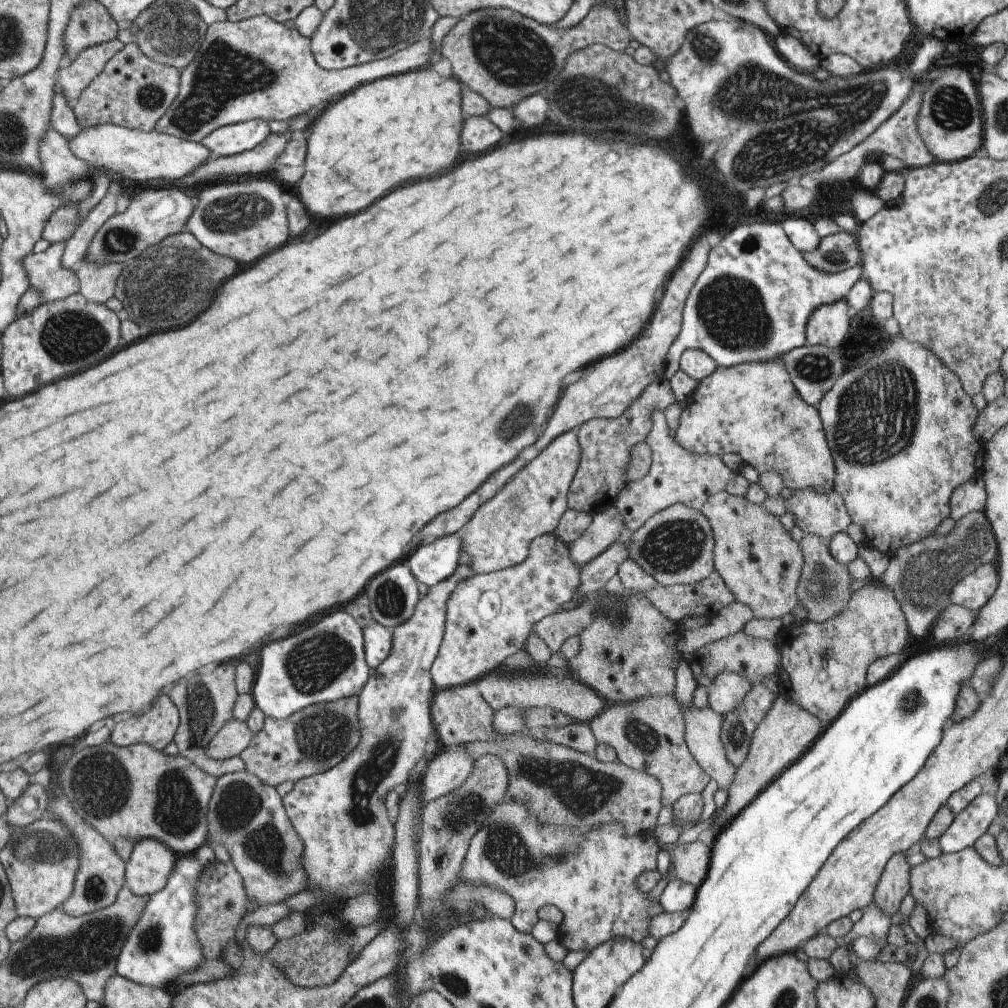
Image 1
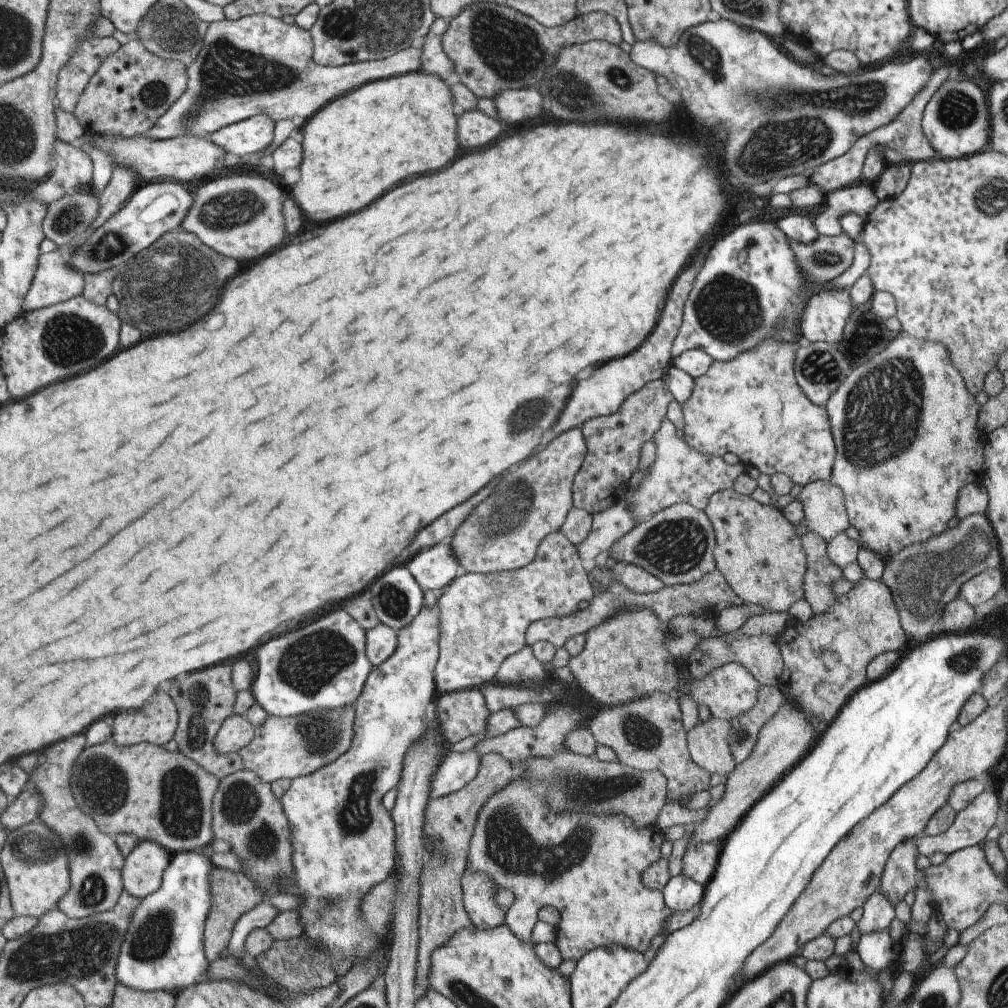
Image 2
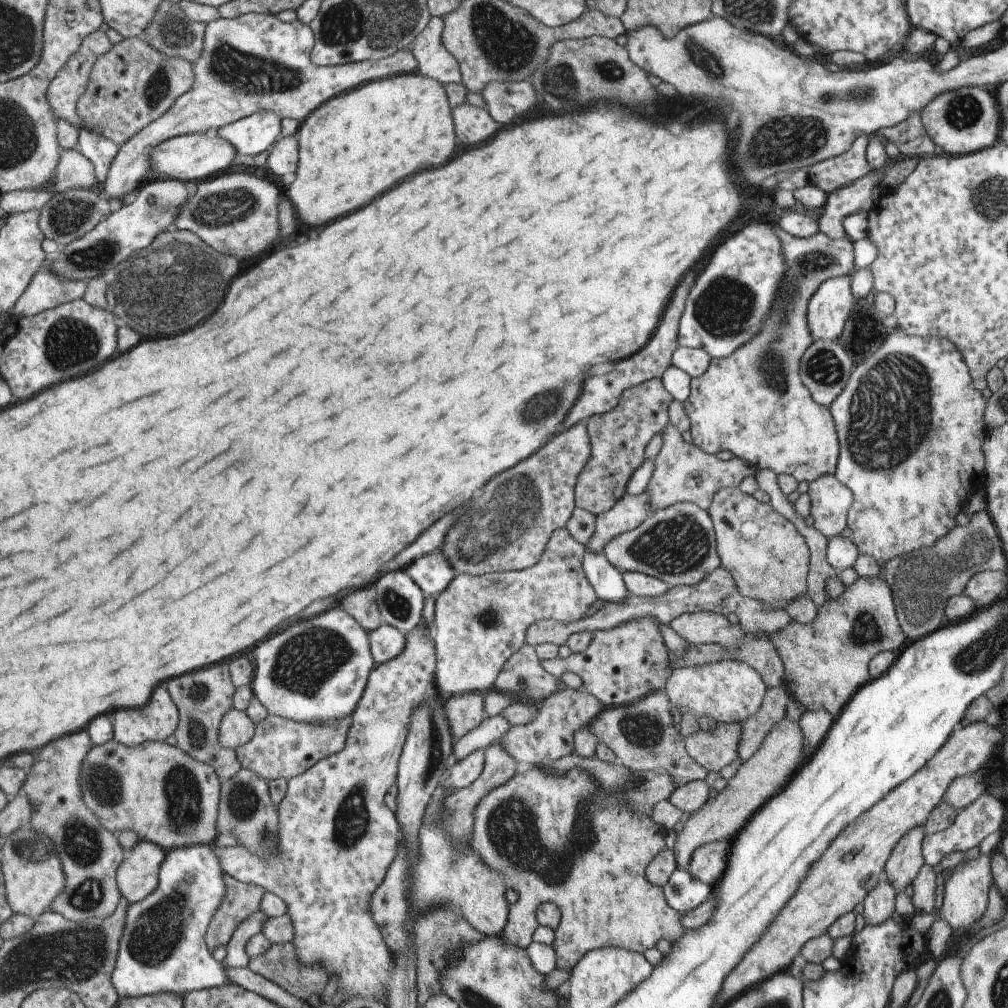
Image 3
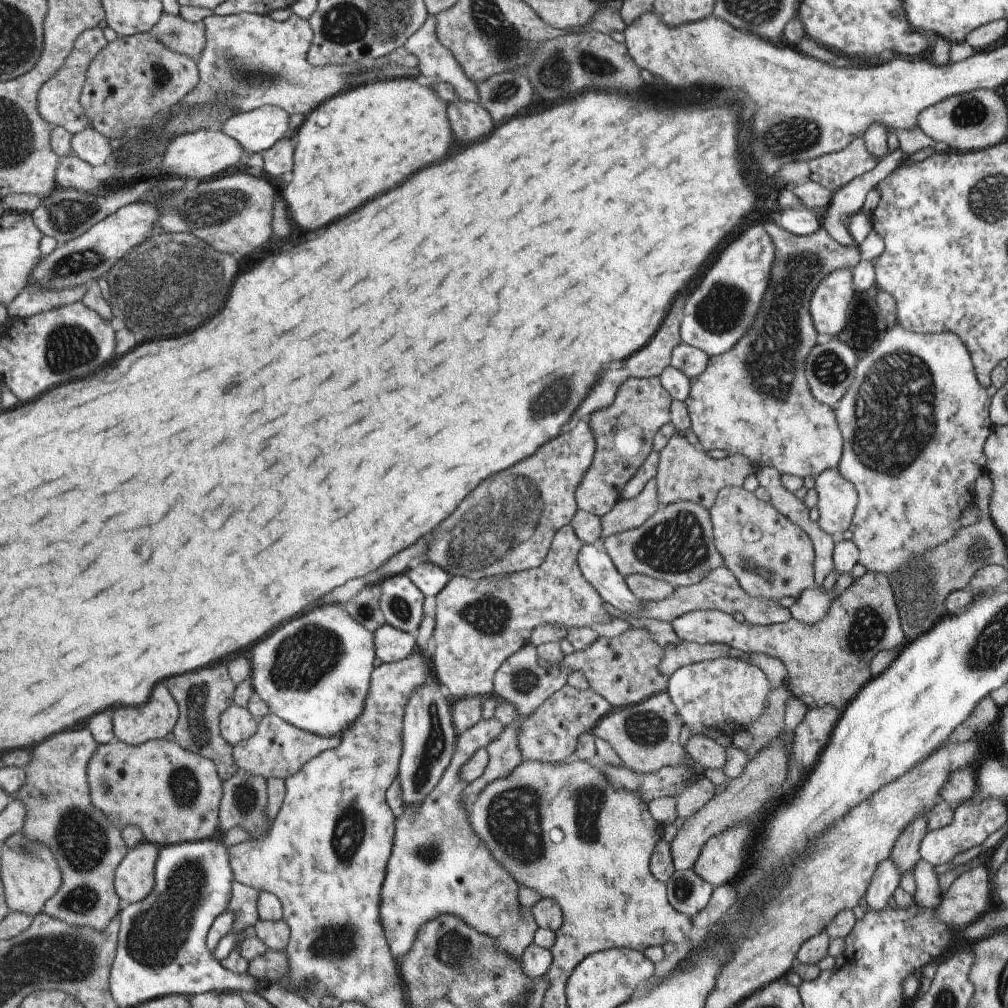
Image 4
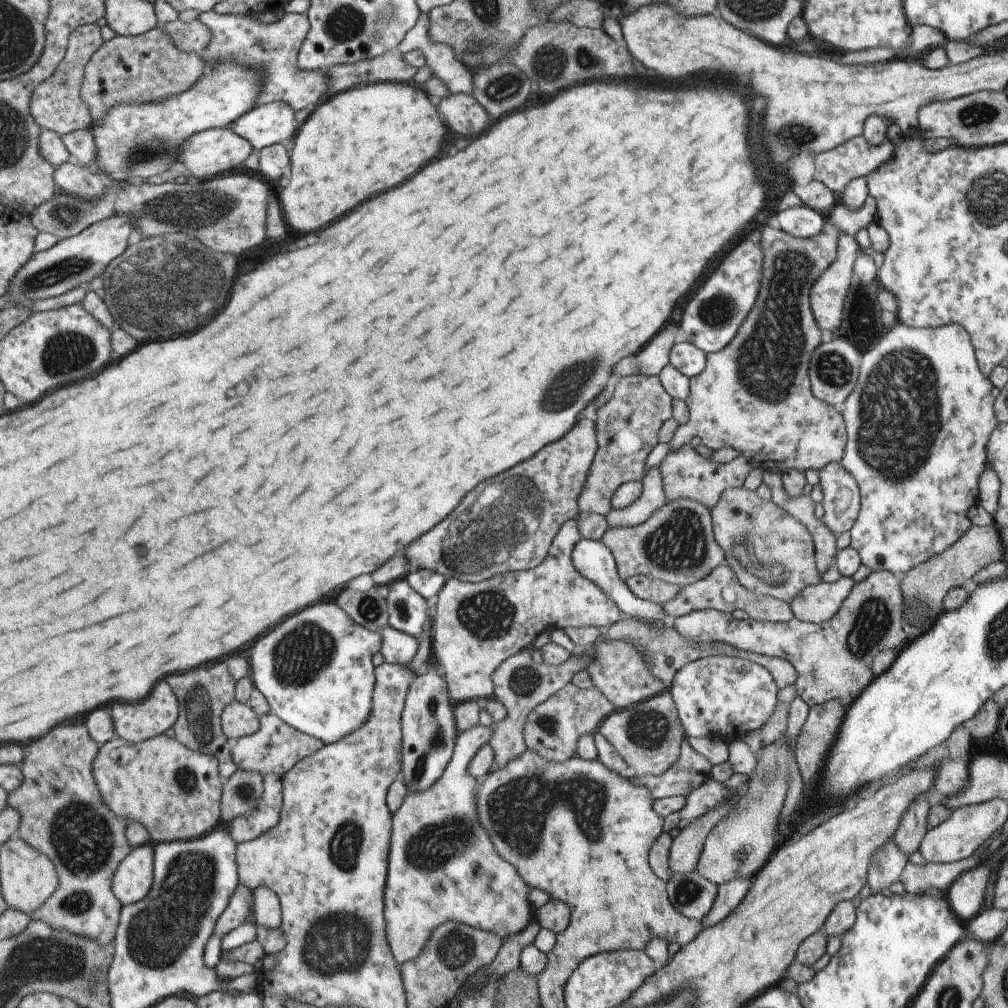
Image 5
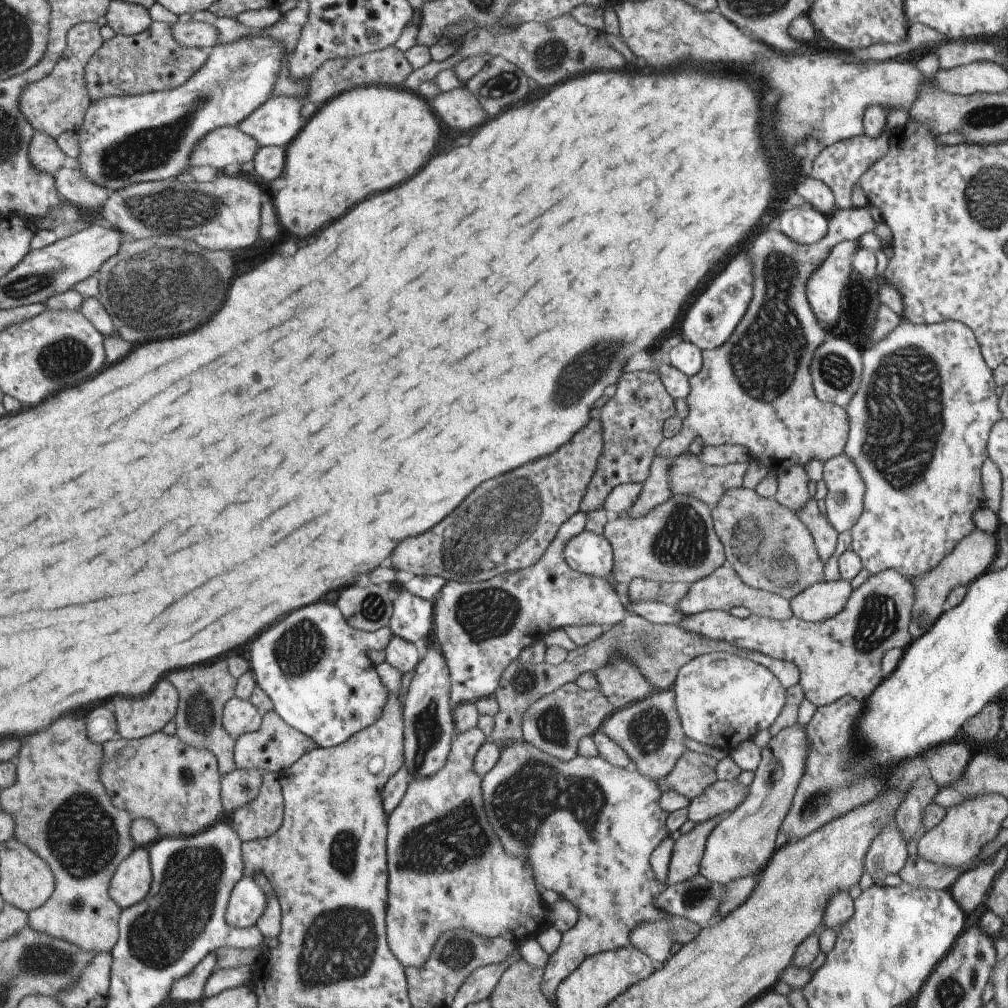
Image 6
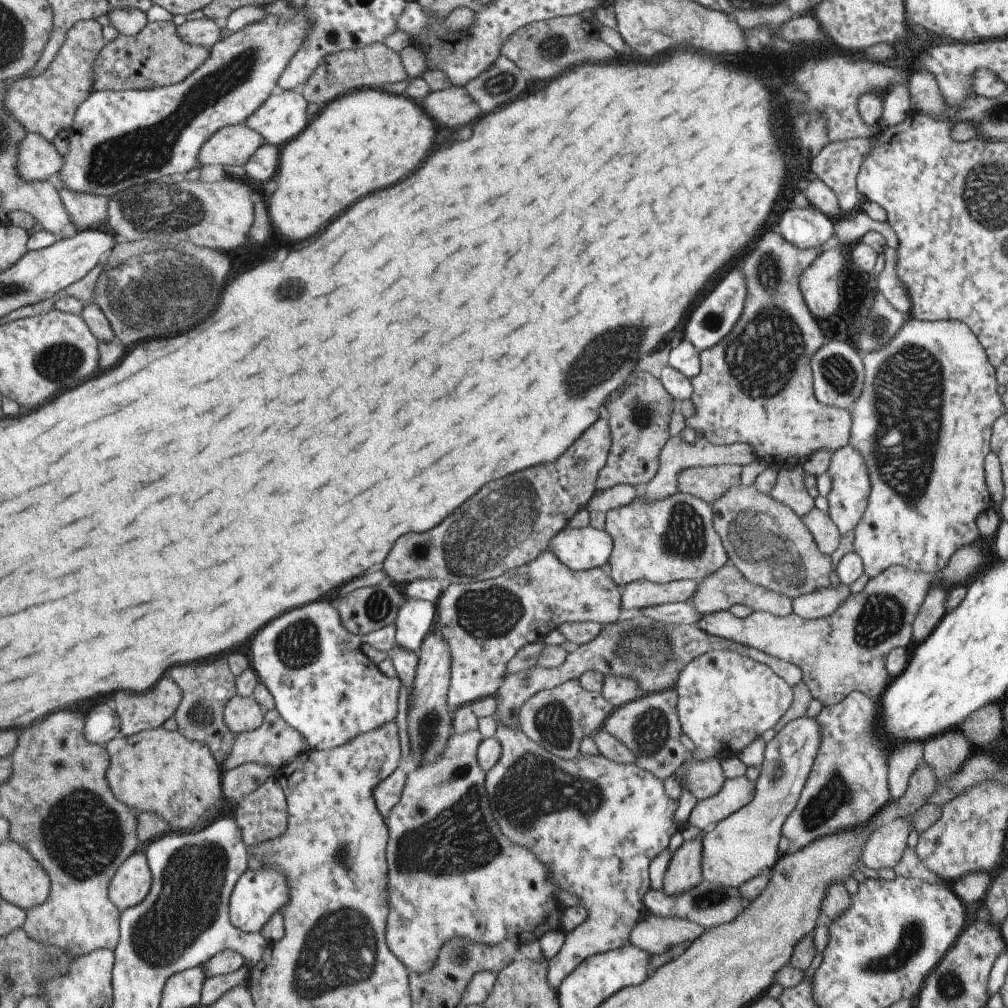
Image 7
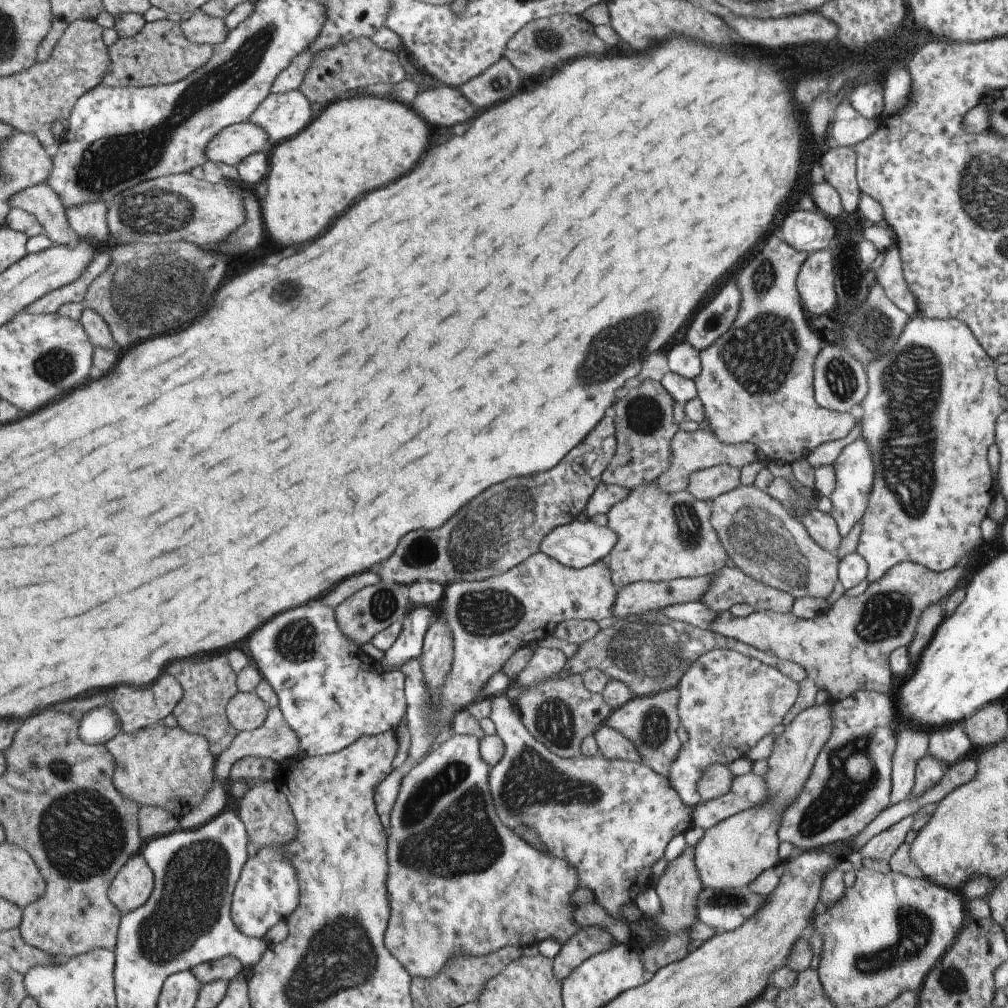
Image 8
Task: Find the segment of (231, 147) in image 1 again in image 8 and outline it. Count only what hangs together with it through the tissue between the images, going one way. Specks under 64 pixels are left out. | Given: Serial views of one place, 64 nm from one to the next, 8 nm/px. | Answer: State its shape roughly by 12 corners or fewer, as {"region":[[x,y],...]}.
{"region":[[293,89],[269,93],[248,121],[271,144],[301,132],[310,102]]}

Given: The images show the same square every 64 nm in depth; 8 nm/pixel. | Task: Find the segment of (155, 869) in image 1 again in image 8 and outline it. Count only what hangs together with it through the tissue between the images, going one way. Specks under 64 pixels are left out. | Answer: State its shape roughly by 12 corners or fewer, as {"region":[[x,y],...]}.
{"region":[[130,856],[107,889],[121,913],[141,906],[152,891],[152,872]]}

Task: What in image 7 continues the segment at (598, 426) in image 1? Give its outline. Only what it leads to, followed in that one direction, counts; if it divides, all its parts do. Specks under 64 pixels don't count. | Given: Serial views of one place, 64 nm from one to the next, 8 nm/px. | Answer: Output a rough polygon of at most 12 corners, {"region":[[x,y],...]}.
{"region":[[636,368],[603,404],[610,447],[594,493],[647,484],[673,399]]}

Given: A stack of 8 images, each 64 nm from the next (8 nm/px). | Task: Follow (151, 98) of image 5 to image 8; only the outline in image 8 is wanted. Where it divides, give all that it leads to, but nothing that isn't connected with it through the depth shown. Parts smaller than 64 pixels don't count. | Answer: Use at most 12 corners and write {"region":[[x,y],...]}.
{"region":[[146,22],[106,47],[100,84],[168,85],[203,66],[212,45],[180,23]]}

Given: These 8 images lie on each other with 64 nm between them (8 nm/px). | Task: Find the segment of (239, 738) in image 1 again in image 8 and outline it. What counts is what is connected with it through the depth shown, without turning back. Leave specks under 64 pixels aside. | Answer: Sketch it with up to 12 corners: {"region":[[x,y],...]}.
{"region":[[237,691],[224,713],[236,732],[261,726],[266,704]]}

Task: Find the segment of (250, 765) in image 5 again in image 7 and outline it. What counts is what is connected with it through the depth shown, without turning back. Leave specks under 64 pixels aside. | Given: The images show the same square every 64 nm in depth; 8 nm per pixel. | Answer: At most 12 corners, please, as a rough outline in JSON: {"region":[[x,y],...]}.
{"region":[[273,708],[234,737],[225,771],[255,763],[274,771],[307,749]]}

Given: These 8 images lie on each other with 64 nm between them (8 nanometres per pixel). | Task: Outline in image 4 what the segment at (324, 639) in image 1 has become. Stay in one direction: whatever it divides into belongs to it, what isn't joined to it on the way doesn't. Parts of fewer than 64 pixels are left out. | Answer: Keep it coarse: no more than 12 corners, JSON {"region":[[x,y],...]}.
{"region":[[339,604],[251,648],[252,690],[301,730],[360,715],[373,633]]}

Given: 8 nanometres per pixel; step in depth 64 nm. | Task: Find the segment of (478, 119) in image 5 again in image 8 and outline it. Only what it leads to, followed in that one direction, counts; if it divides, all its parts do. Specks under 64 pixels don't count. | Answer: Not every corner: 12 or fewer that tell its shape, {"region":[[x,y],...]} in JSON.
{"region":[[458,88],[425,89],[409,104],[425,122],[453,126],[475,108]]}

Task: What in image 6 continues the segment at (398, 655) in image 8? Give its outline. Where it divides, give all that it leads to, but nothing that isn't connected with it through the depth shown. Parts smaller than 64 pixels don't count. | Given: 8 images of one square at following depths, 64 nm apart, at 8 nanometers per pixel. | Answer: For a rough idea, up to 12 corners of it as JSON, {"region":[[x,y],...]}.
{"region":[[395,585],[388,628],[417,642],[432,630],[433,607]]}

